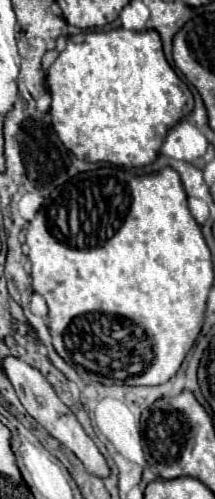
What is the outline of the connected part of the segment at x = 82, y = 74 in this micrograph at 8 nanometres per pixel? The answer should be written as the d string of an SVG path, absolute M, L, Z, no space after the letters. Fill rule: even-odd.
M116 28L108 32L82 32L70 36L66 50L58 54L56 62L46 72L46 86L52 98L48 110L52 116L52 128L62 144L76 158L86 162L110 162L116 166L142 168L156 160L166 130L174 126L174 122L186 118L194 108L192 92L166 62L156 30L130 32Z

